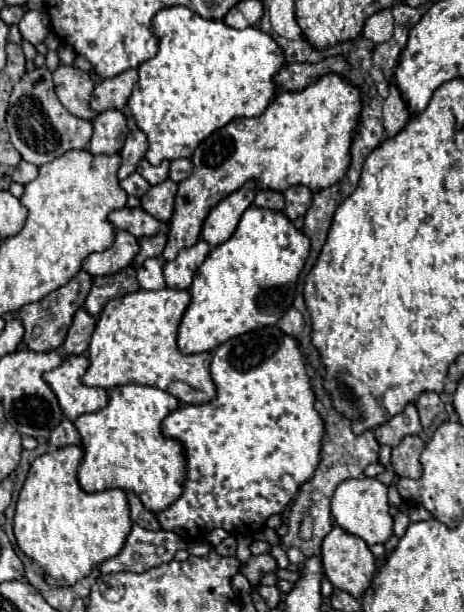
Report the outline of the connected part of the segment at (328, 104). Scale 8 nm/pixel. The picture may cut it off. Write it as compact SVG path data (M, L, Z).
M327 74L319 78L315 84L307 86L303 92L279 92L261 116L237 118L227 126L219 128L217 132L213 132L193 152L191 176L179 182L173 218L169 220L169 234L167 234L167 246L163 250L163 258L173 260L181 248L193 246L201 236L201 228L207 214L221 200L225 200L231 192L239 190L247 182L255 182L257 190L273 190L273 192L285 192L289 186L297 186L297 184L307 186L311 192L319 192L323 188L335 186L343 178L351 160L349 146L355 134L359 112L361 112L359 90L349 82L345 82L339 74Z

